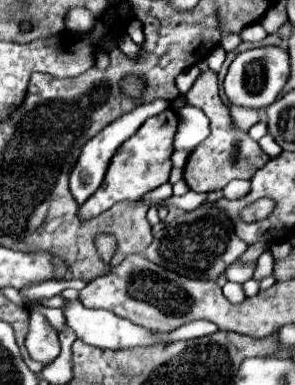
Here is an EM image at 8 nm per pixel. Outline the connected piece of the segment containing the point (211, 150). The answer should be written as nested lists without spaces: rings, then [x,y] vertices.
[[[206,69],[198,75],[196,83],[186,93],[186,103],[200,107],[212,123],[212,133],[208,135],[208,139],[202,141],[196,147],[196,151],[192,151],[188,157],[188,187],[192,191],[198,191],[198,193],[220,191],[232,179],[252,179],[252,175],[262,165],[268,163],[270,157],[260,149],[260,145],[254,139],[250,139],[246,131],[238,131],[234,127],[234,121],[230,119],[230,109],[228,105],[222,103],[218,95],[218,75],[212,69]]]

